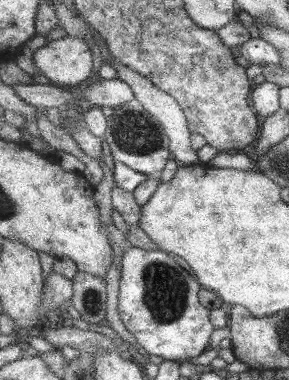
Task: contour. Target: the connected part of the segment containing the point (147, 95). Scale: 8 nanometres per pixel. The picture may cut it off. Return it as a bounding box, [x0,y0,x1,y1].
[109,55,201,167]

